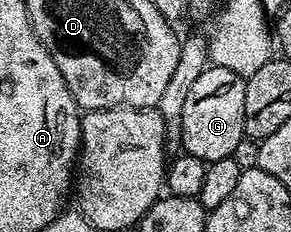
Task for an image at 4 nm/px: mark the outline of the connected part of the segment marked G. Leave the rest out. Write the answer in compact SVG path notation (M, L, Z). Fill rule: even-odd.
M212 65L204 69L202 75L182 106L182 135L180 143L183 152L203 161L217 161L232 156L238 143L244 140L244 112L246 111L246 80L226 67Z

